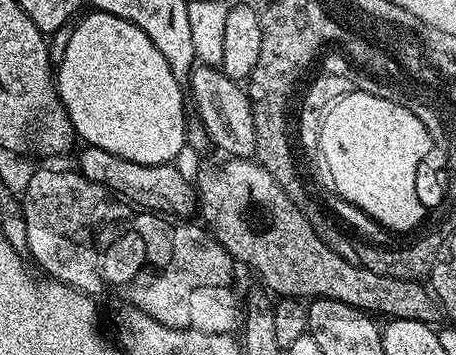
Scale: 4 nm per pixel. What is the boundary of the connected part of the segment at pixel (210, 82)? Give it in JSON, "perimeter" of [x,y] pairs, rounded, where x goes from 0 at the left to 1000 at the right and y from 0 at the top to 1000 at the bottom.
{"perimeter":[[[432,180],[410,223],[408,251],[419,293],[421,285],[430,293],[428,327],[452,369],[458,400],[467,411],[476,408],[500,442],[550,445],[561,428],[555,318],[544,318],[526,234],[504,223],[476,186]]]}

